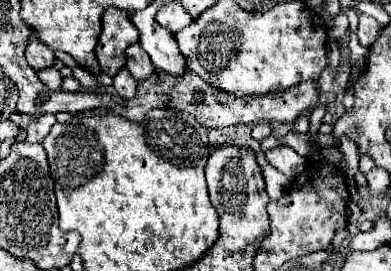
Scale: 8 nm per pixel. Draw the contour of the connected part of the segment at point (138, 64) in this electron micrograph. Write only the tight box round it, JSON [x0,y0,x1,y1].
[125,42,153,82]

